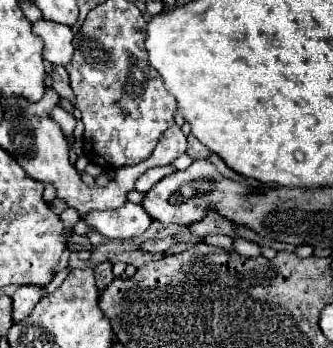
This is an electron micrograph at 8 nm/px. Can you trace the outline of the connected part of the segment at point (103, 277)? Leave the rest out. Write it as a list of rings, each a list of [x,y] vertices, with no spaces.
[[[106,261],[95,268],[96,286],[98,286],[99,290],[103,290],[114,280],[115,276],[112,272],[112,266],[110,262]]]

